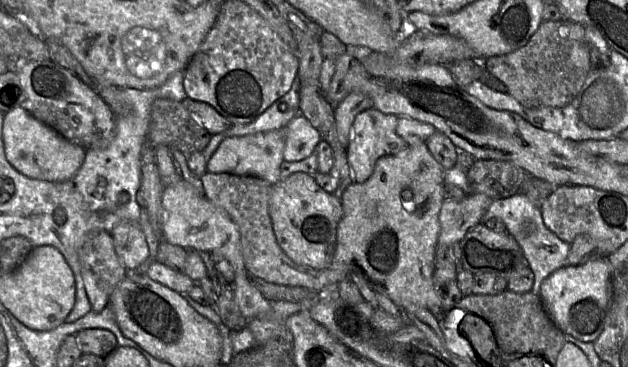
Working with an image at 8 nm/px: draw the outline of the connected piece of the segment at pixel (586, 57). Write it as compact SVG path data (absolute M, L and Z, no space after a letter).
M543 21L523 47L483 60L487 74L502 82L514 99L527 108L564 107L579 93L592 68L584 27L566 21Z

